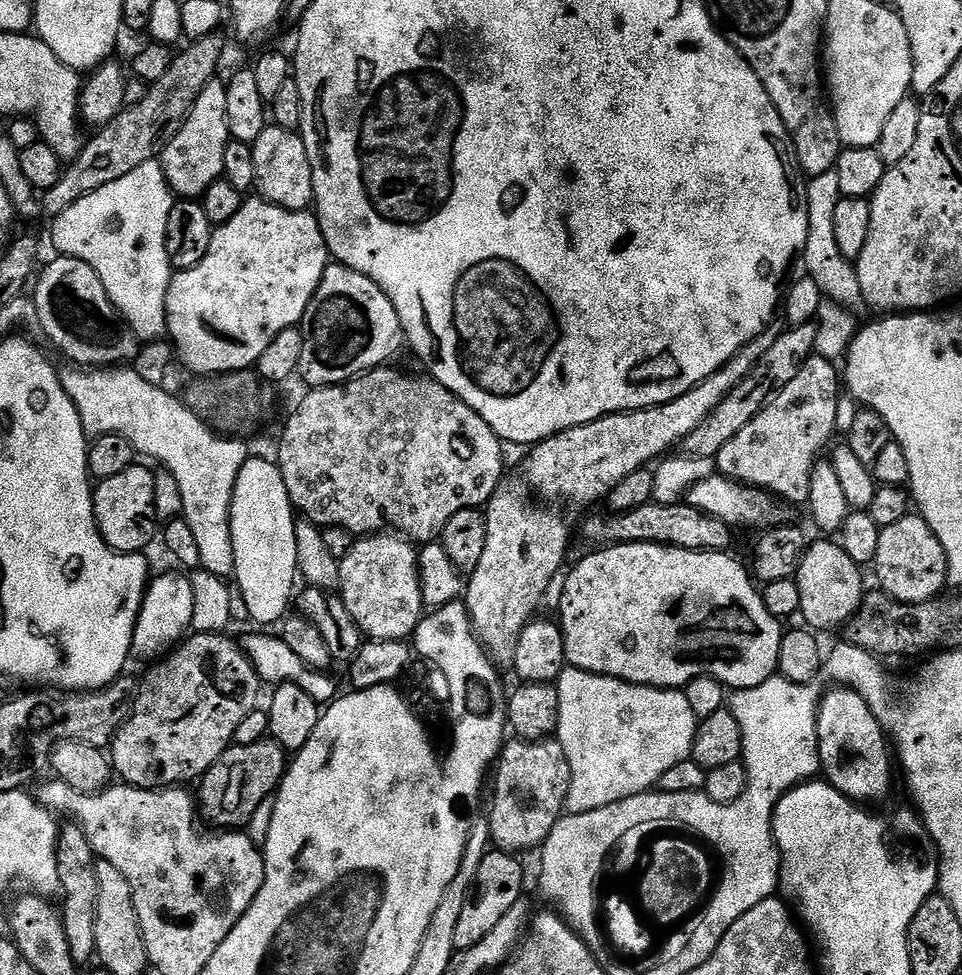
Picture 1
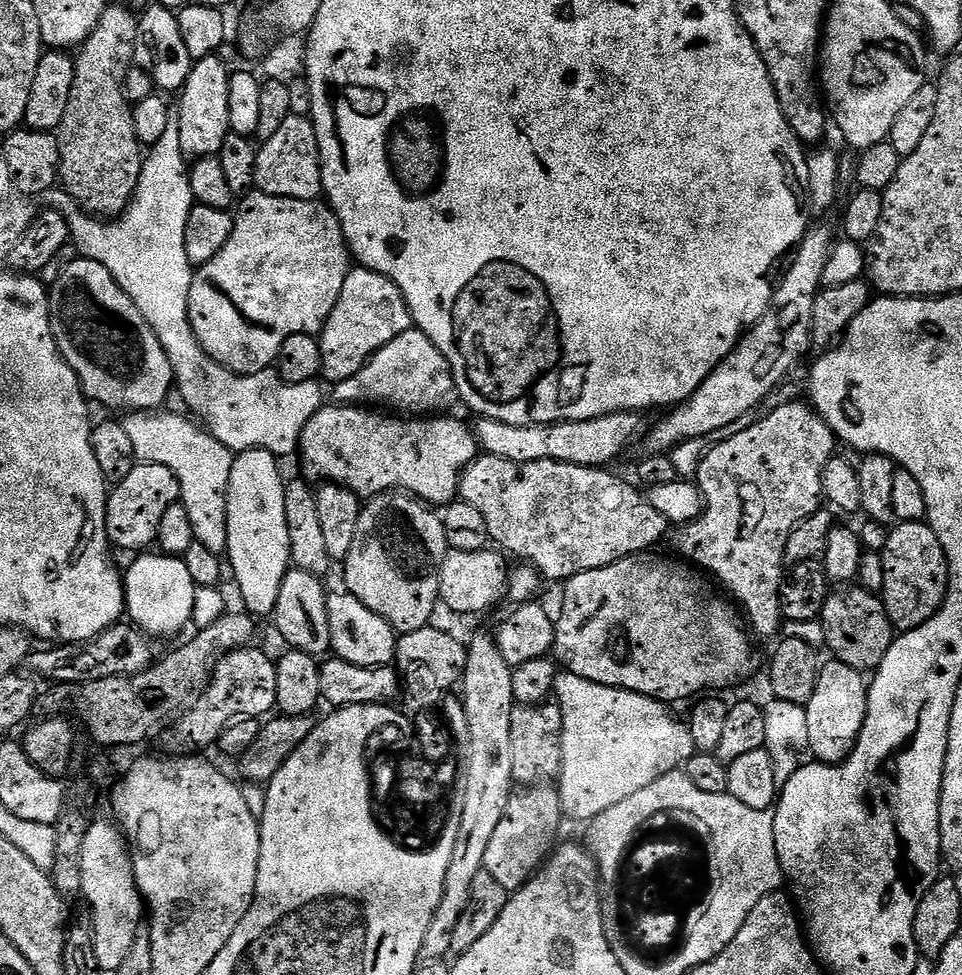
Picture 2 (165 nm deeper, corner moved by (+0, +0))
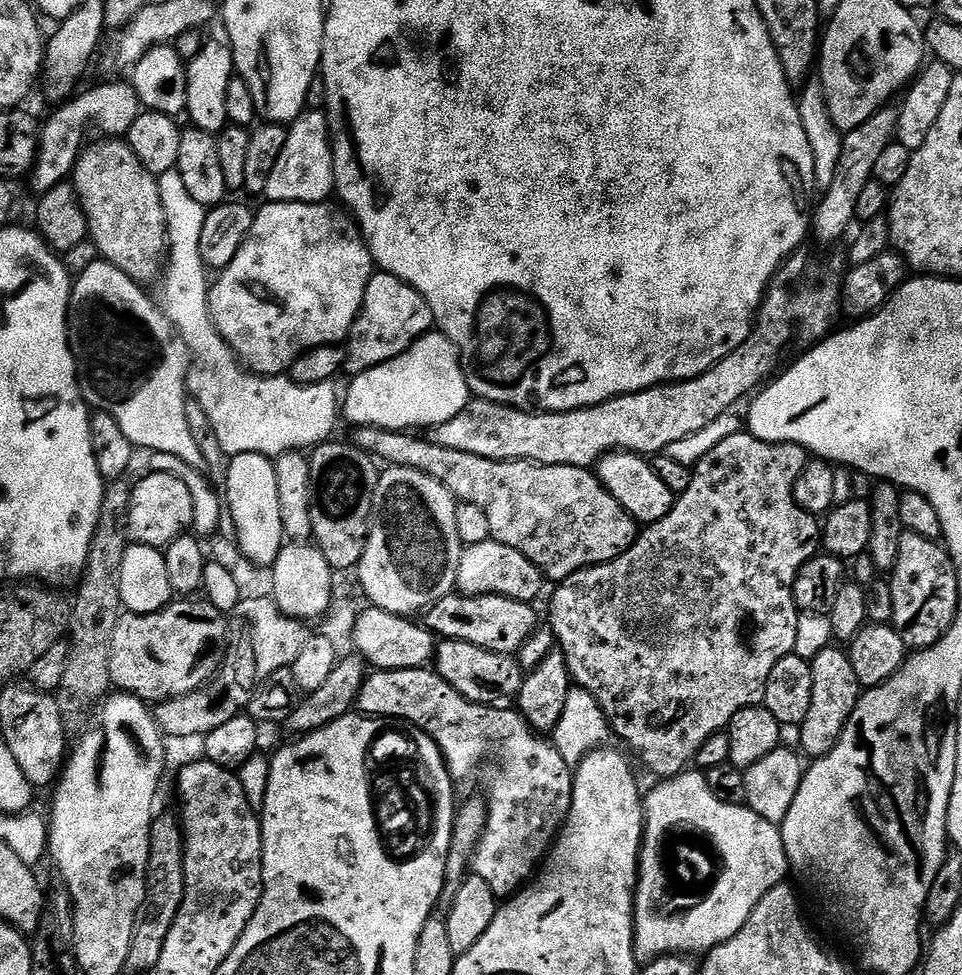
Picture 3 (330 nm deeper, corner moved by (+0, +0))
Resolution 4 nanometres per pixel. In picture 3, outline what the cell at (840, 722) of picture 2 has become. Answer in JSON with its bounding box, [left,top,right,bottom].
[799,646,862,758]

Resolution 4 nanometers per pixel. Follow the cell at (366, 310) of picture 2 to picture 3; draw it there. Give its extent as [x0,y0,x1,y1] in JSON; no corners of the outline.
[343,271,433,374]

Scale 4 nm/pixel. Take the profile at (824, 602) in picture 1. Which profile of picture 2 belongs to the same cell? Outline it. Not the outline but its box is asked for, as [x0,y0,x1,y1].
[820,586,894,672]

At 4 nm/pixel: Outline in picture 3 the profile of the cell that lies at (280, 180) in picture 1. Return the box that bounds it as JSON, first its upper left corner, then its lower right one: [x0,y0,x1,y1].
[263,110,336,204]

